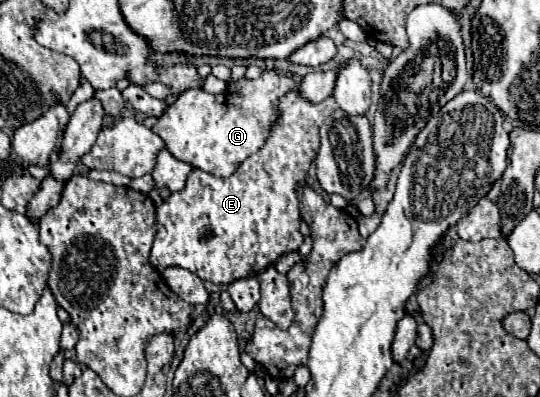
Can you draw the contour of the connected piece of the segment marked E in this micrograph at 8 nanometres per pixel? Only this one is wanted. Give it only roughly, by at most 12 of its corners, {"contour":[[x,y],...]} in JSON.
{"contour":[[296,89],[230,177],[192,169],[150,265],[214,285],[302,245],[296,187],[338,109]]}

